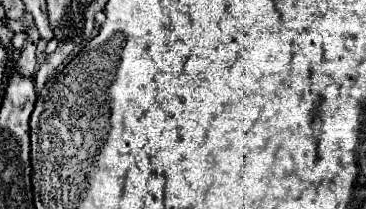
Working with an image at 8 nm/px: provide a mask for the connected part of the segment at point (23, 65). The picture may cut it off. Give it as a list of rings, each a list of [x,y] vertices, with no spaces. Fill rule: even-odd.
[[[32,26],[30,30],[28,30],[28,42],[26,42],[26,46],[24,46],[24,50],[22,50],[22,56],[16,60],[16,72],[20,74],[20,76],[28,76],[28,78],[32,78],[34,76],[34,70],[36,70],[36,44],[38,44],[38,34],[36,34],[36,28]]]

